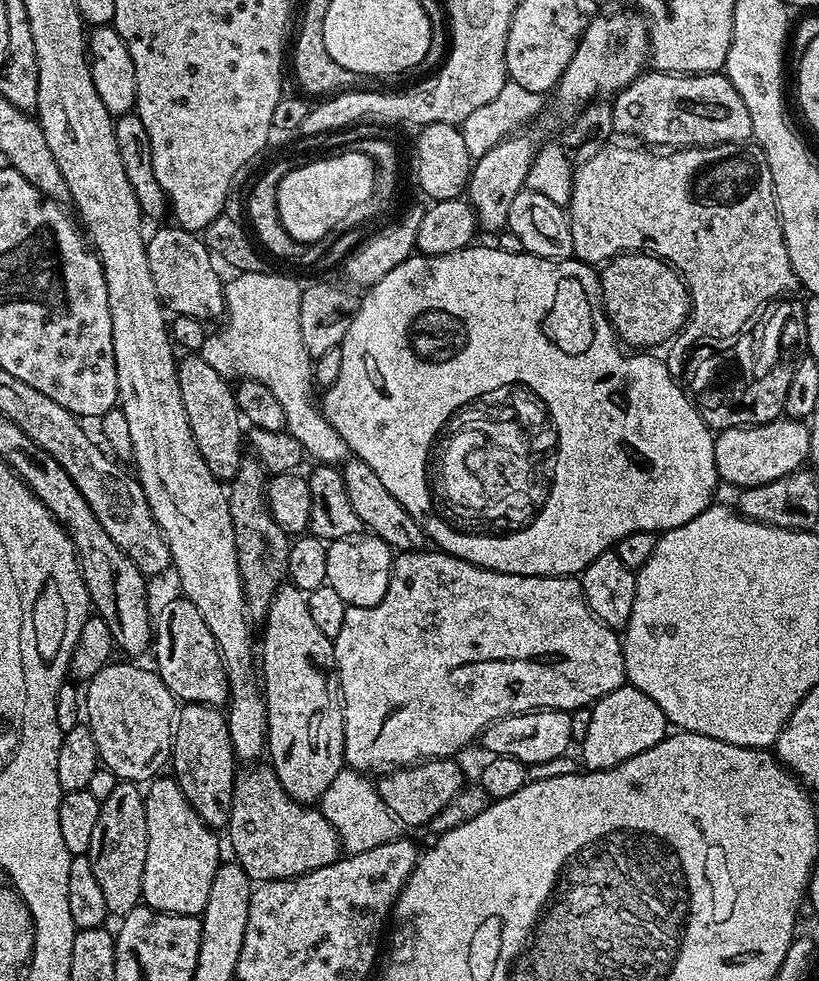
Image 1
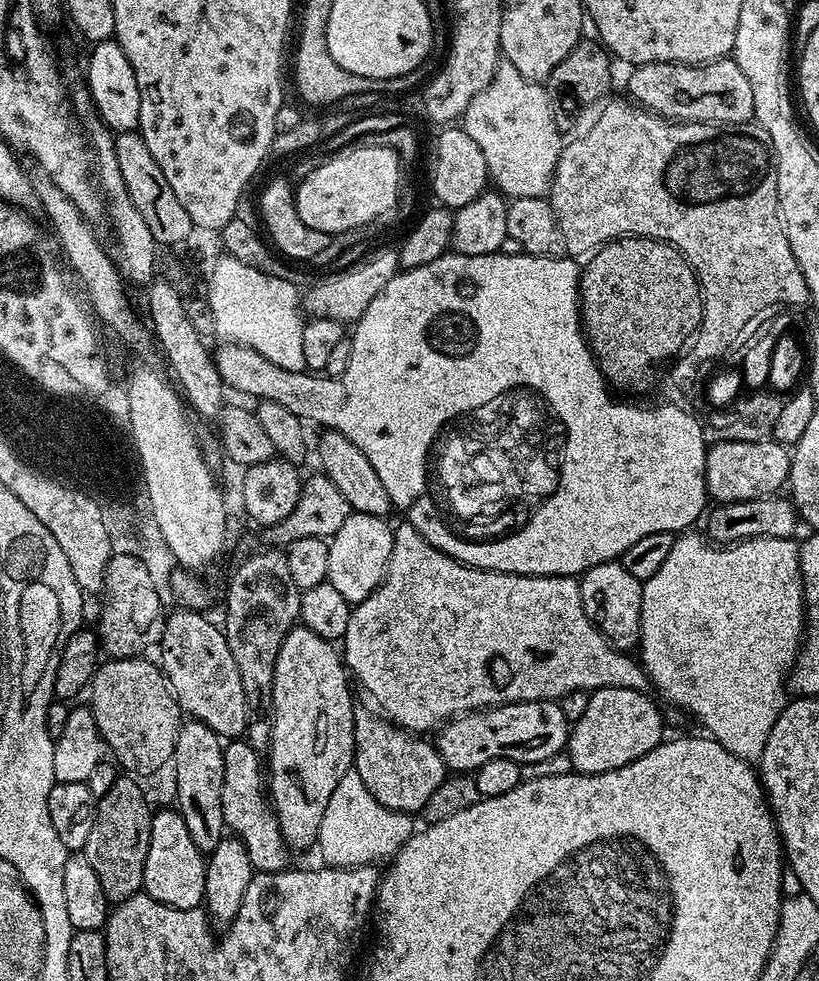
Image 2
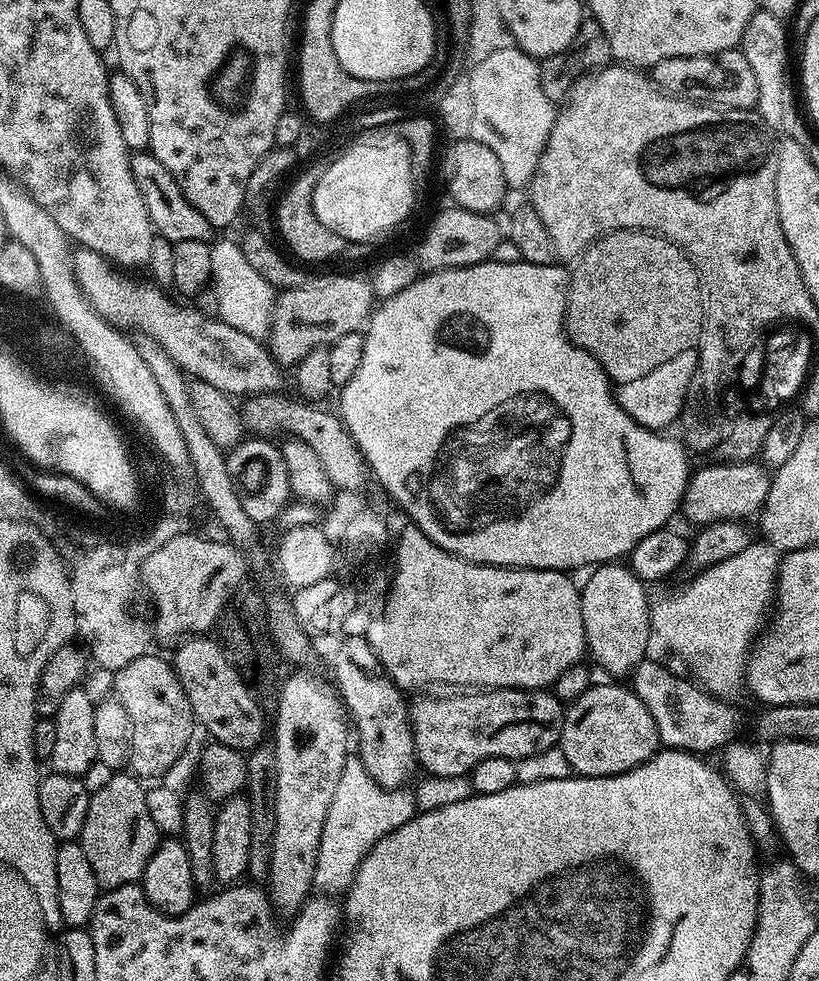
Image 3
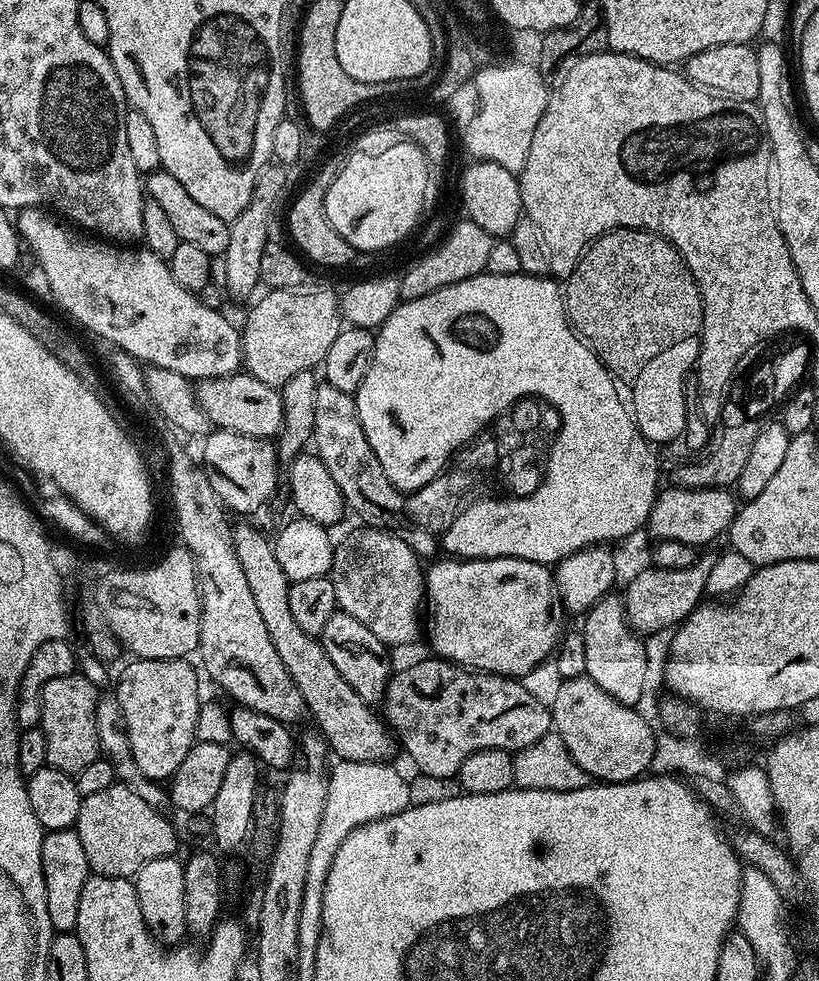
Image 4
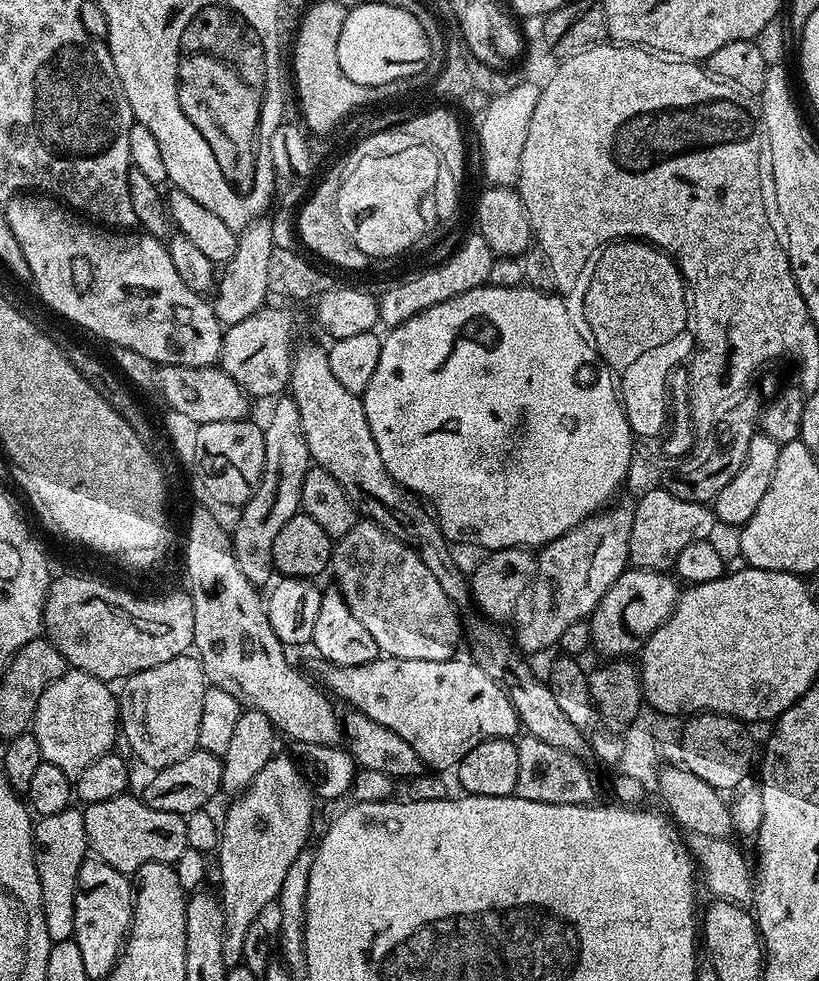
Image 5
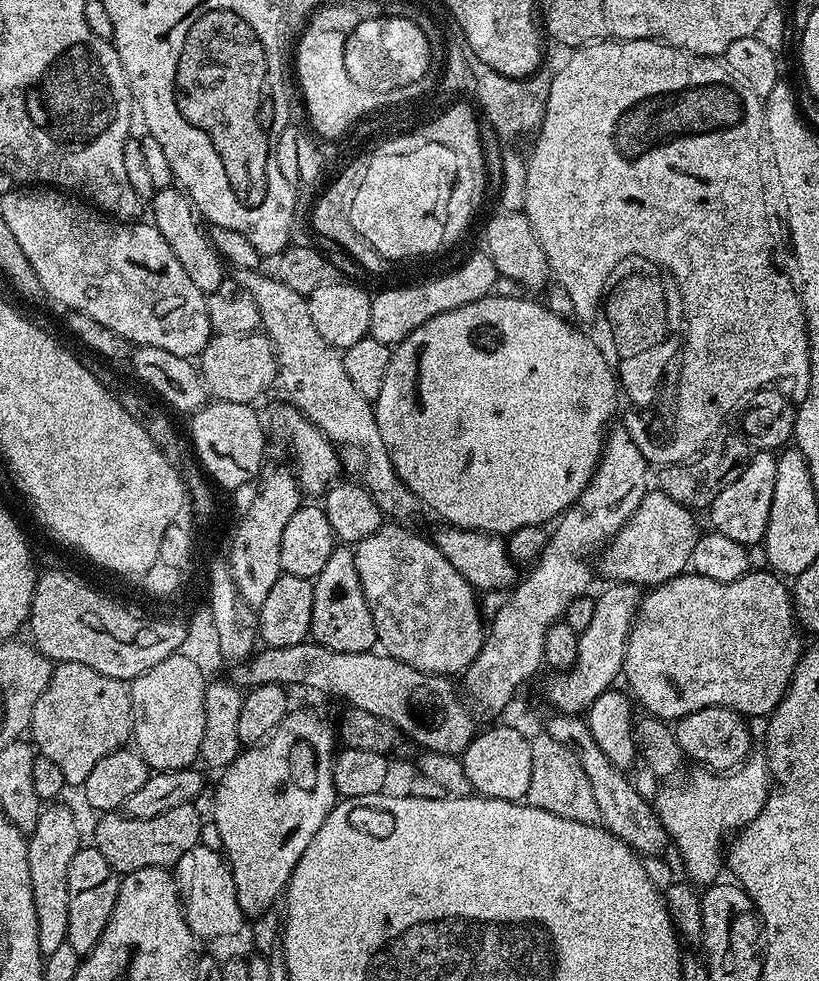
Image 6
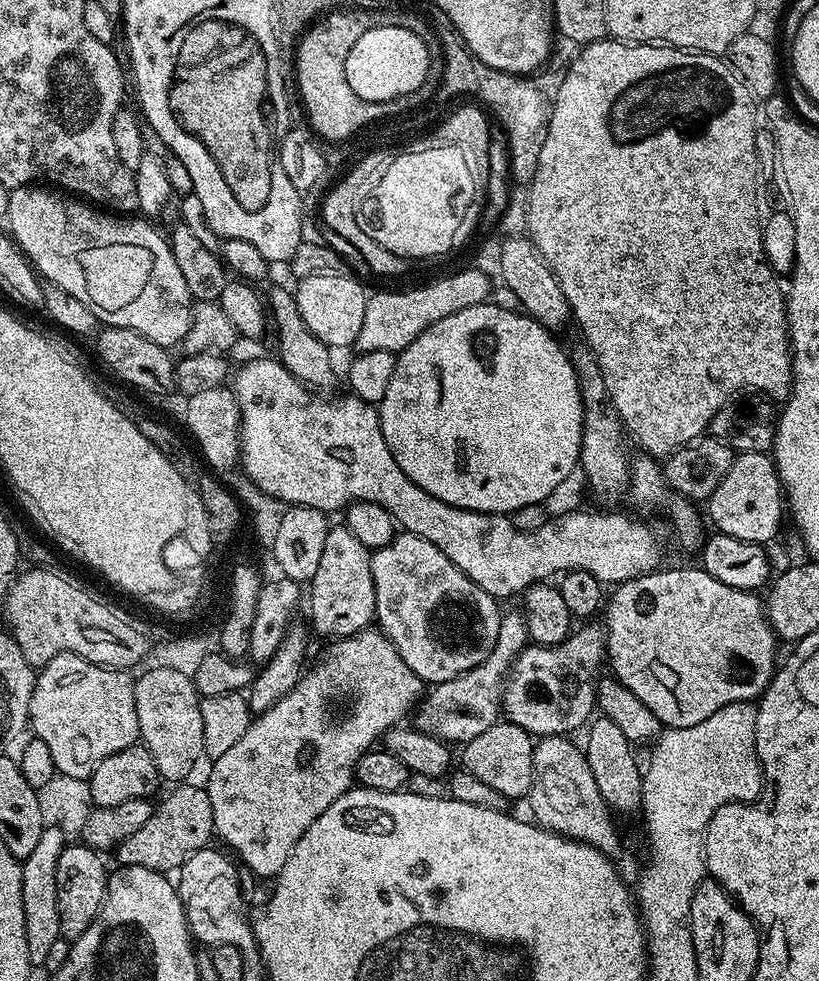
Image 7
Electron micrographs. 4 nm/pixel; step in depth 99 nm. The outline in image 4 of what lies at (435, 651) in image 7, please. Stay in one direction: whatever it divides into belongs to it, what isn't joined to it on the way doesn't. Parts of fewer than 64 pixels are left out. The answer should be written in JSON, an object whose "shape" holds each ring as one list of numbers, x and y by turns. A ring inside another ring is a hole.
{"shape":[[367,526,361,527,359,530,361,532,354,533,353,536,350,537,349,540,346,541,345,544,341,546,341,548,339,545,339,547,337,547,335,551,333,551,333,554,332,554,332,570,330,573,330,578,334,582,334,594,336,595,336,603,338,605,339,611,345,612,346,614,350,614,354,618,358,618,358,622,362,622,362,626,366,626,366,630,370,630,370,634,374,634,386,646,393,646,392,644,412,644,415,642,416,639,419,638,420,628,422,632,422,620,420,624,420,608,422,612,422,605,425,603,425,600,426,600,426,597,424,594,424,577,426,575,426,572,425,572,425,569,422,567,421,557,417,556,414,550,410,550,410,546,406,543,406,541,404,541,402,538,398,538,396,535,393,534,393,532,385,532,383,528,370,528]]}

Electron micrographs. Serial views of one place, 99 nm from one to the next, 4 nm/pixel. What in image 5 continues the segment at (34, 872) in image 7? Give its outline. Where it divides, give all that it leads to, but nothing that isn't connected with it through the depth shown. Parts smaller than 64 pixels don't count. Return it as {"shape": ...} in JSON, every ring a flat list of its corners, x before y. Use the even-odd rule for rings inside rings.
{"shape":[[70,806,58,814,39,817,32,829,32,845,36,847,36,869,42,888,46,934,50,934,53,942,70,940,74,930,74,894,78,870,90,852,83,811,79,807]]}

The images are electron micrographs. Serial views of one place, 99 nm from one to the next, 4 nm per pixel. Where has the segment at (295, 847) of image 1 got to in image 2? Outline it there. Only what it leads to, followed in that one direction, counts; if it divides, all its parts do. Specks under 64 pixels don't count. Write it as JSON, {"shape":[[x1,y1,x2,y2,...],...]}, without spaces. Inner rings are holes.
{"shape":[[244,738,229,739,224,749,222,814,226,821,227,831,235,834,246,845,246,854,250,854,250,862,256,872,283,872,289,867,288,855,290,855,290,849,282,838,280,819,276,816,275,808,266,799,266,776,262,771,261,755]]}

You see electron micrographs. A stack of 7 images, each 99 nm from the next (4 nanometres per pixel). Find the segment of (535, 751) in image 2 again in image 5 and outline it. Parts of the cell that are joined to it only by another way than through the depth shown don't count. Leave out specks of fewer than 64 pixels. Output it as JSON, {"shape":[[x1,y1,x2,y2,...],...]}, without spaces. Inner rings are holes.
{"shape":[[381,655,358,666,320,662,317,663,316,672,342,699,349,700,355,711,361,712,389,730,394,730,399,737,404,738,414,748,425,769,452,770,462,762,462,758,466,758,466,754,470,754,470,750,474,750,474,746,494,738,507,740,515,737,522,728,510,698,504,693,504,687,494,682,494,678,490,678,490,674,486,674,486,670,482,670,482,666,478,666,470,658,460,659,422,662,418,658]]}

